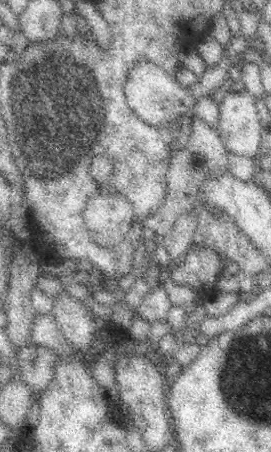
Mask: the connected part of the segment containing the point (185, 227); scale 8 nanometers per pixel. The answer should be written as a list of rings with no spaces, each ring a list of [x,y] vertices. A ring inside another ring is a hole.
[[[189,211],[178,216],[173,228],[162,237],[162,244],[170,256],[170,262],[167,264],[170,270],[181,264],[190,245],[193,244],[193,230],[195,230],[195,215]]]

